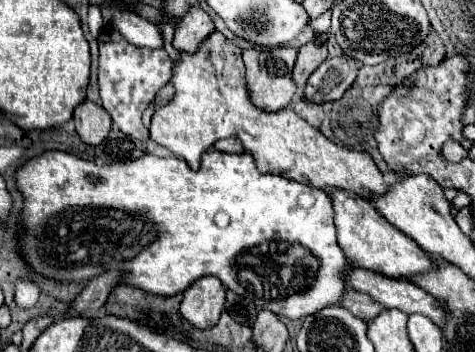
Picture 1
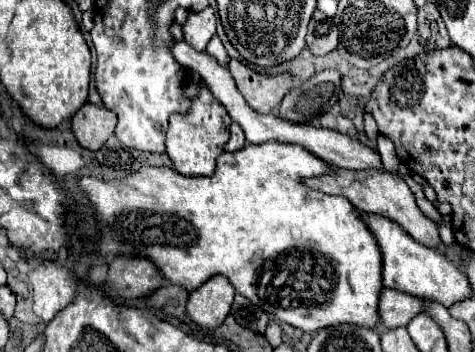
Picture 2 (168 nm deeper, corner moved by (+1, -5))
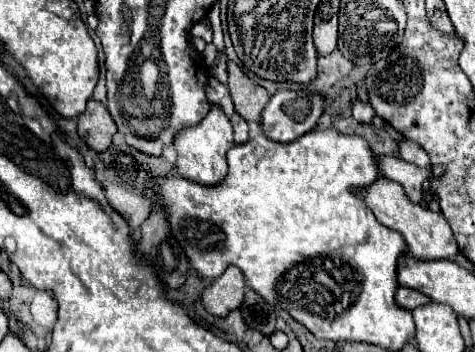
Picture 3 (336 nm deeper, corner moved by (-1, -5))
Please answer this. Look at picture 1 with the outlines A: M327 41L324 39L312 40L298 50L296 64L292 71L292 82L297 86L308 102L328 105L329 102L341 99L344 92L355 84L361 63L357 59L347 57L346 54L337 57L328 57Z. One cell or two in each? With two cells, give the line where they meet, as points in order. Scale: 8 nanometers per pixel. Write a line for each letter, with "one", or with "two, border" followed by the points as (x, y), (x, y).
A: two, border (328, 57), (309, 75), (301, 92)

